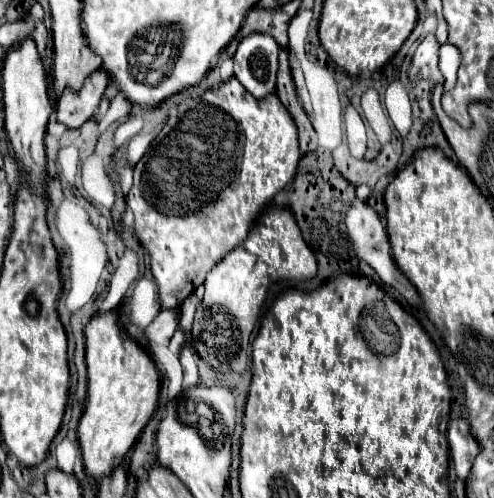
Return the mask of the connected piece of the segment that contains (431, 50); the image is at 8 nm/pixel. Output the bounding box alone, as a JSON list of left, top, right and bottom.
[411,35,443,83]

